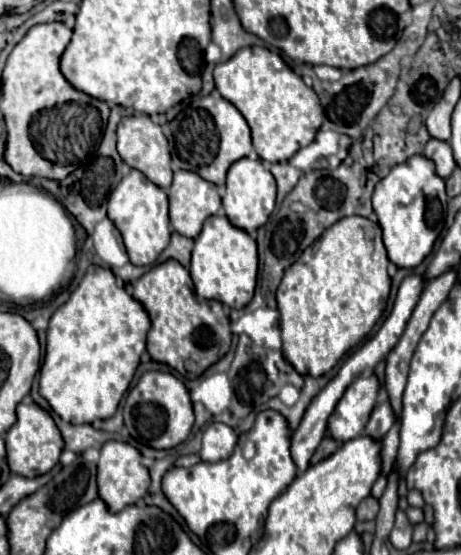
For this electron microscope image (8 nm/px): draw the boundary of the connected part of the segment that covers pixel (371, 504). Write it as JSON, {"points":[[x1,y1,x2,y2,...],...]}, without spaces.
{"points":[[369,496,369,498,365,498,365,500,361,502,361,506,357,506,357,520,359,520,359,522,375,520,377,512,379,512,379,500,373,498,373,496]]}

